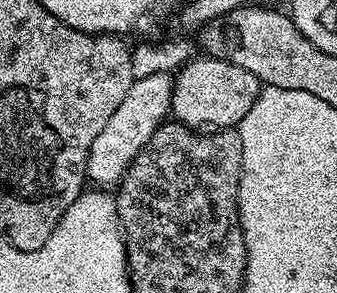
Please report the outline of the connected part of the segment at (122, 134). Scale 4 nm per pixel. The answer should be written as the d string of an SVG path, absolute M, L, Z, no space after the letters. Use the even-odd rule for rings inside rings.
M166 72L150 74L136 78L129 93L122 98L122 103L114 110L113 117L106 122L105 129L91 147L87 160L87 179L100 188L111 188L123 180L134 158L141 152L142 146L150 140L154 130L160 128L169 117L172 108L173 77Z

